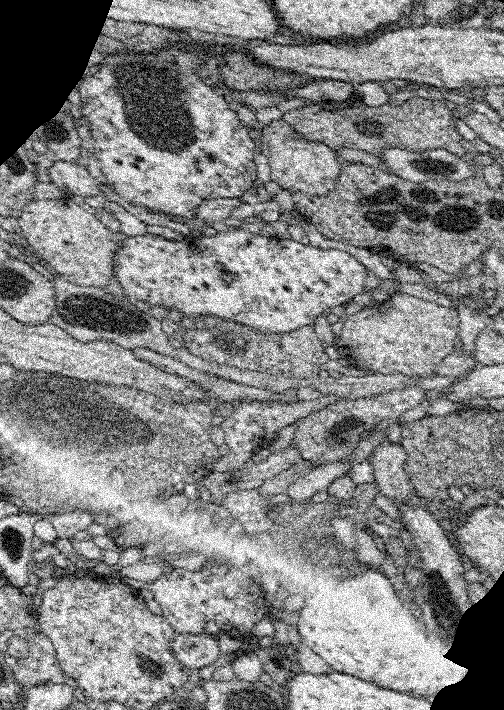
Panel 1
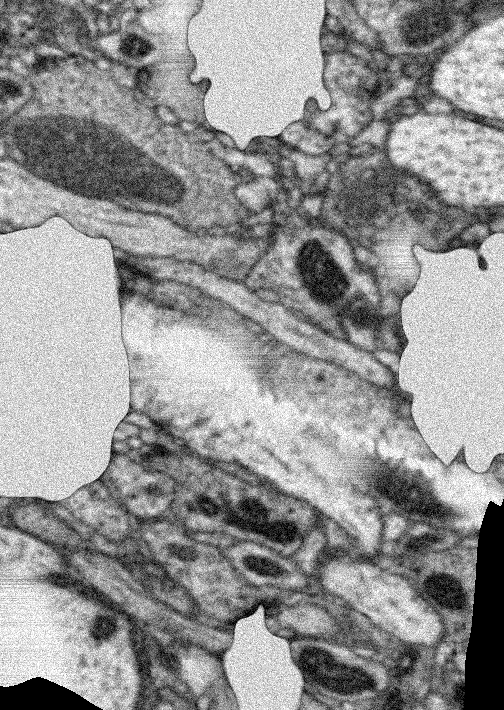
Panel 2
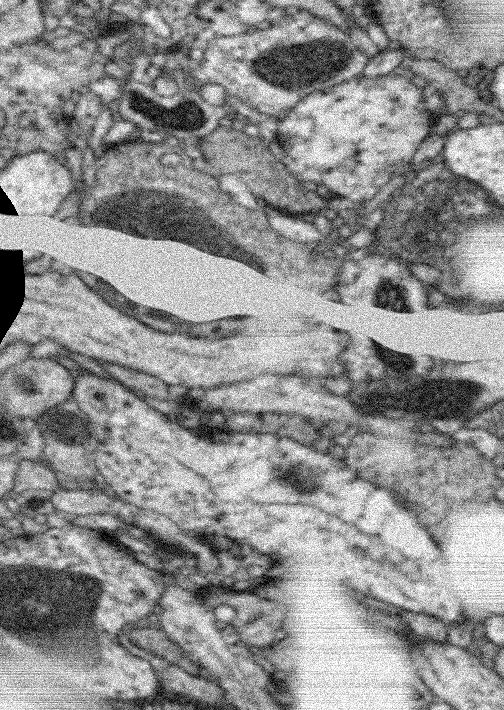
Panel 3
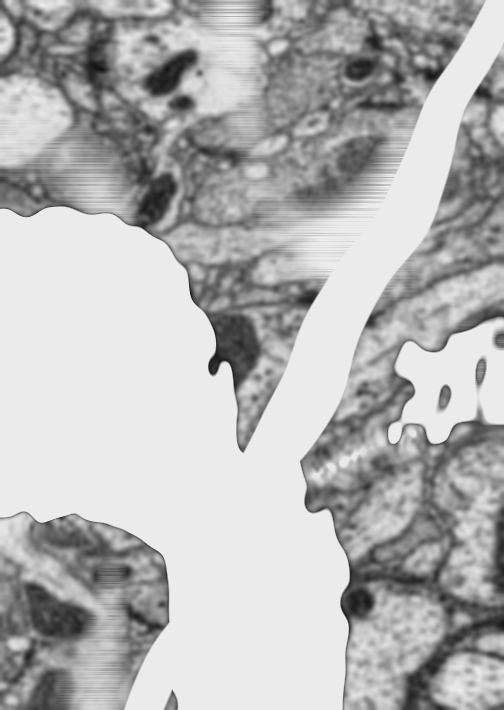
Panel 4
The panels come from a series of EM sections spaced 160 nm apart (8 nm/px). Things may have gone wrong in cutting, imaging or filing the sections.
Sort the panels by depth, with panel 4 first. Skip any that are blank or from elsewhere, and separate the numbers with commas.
4, 3, 2, 1

